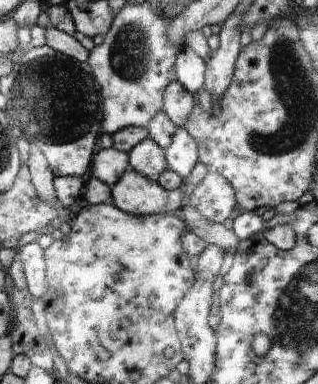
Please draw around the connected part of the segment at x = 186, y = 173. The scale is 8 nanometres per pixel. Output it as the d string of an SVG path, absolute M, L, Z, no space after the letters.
M179 127L174 135L174 143L166 149L169 169L176 171L182 178L188 179L193 175L199 159L200 144L186 127Z

